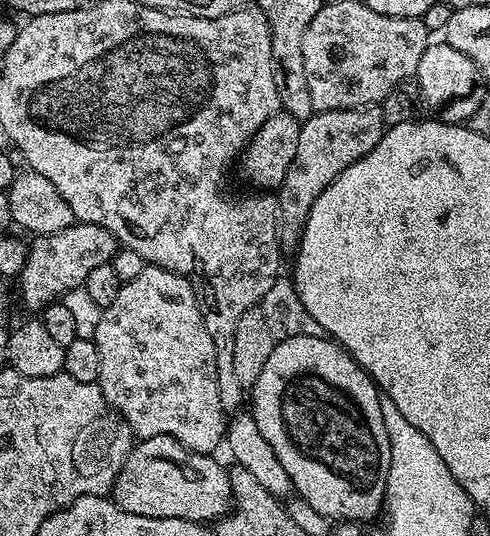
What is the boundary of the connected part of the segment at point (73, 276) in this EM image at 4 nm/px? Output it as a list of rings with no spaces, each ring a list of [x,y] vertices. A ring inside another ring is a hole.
[[[83,221],[64,227],[64,231],[35,236],[29,242],[24,271],[20,275],[23,303],[41,311],[55,304],[68,291],[83,288],[94,268],[111,264],[119,248],[112,231]]]

